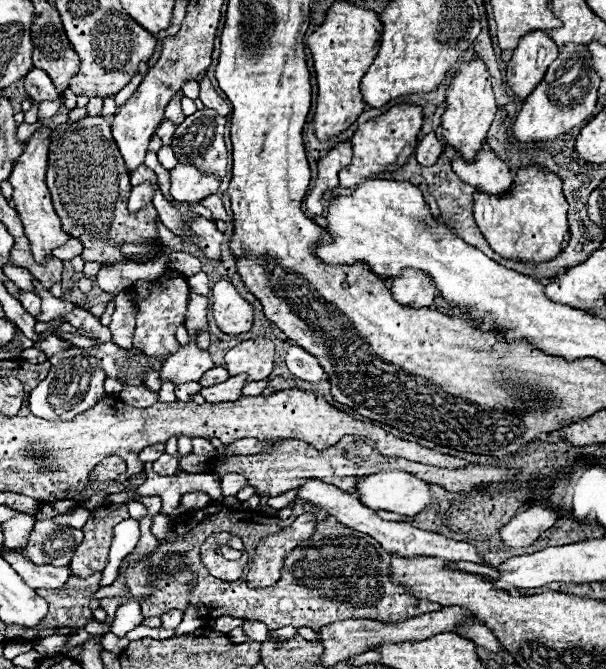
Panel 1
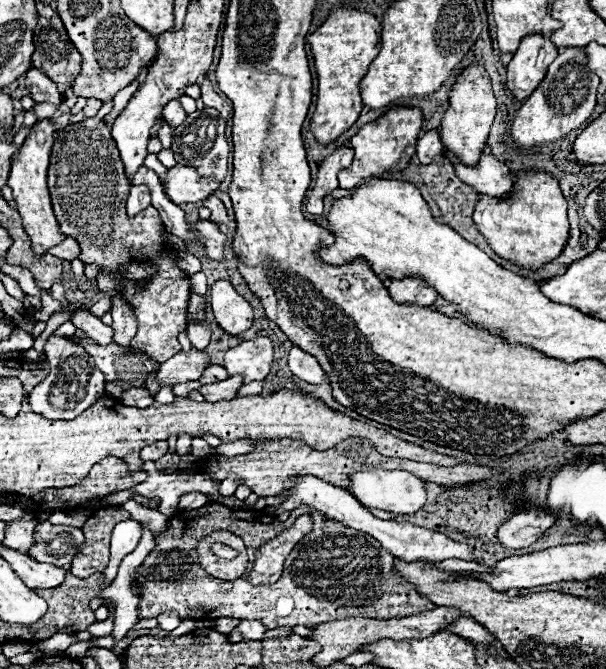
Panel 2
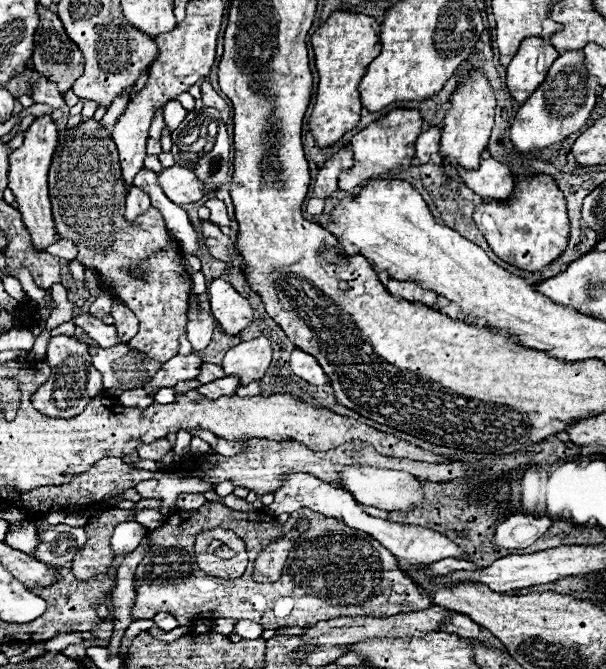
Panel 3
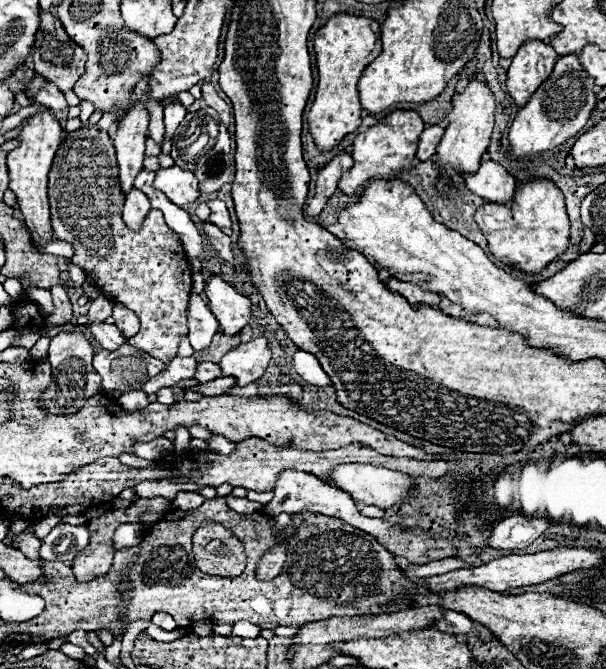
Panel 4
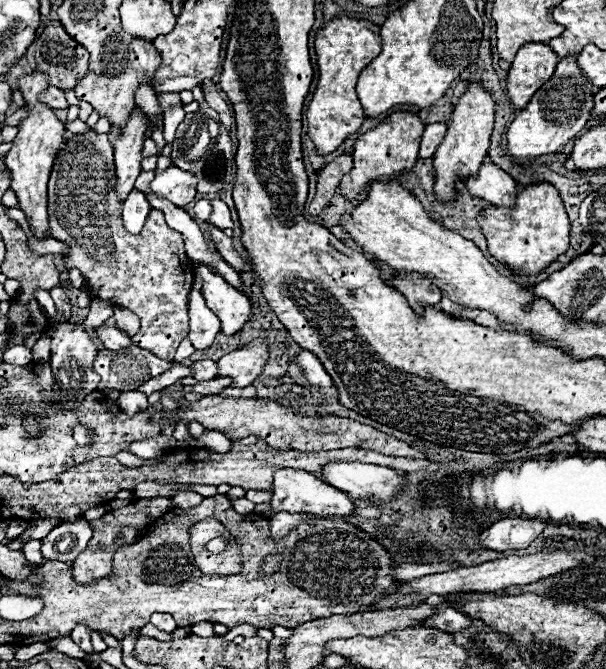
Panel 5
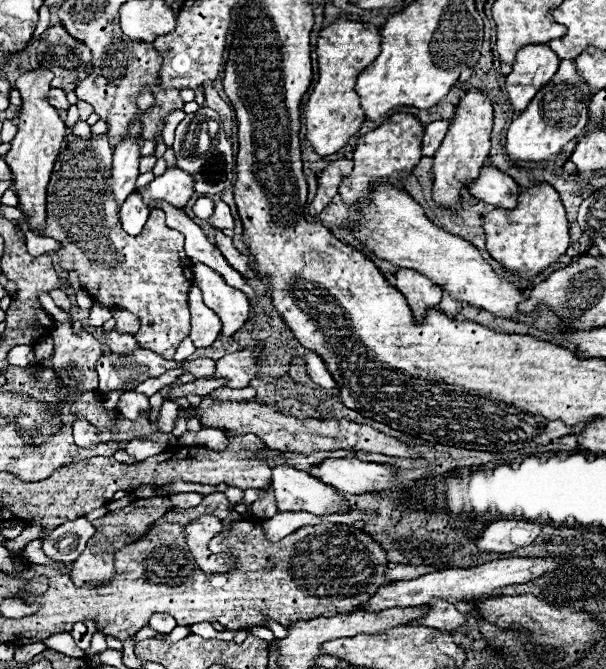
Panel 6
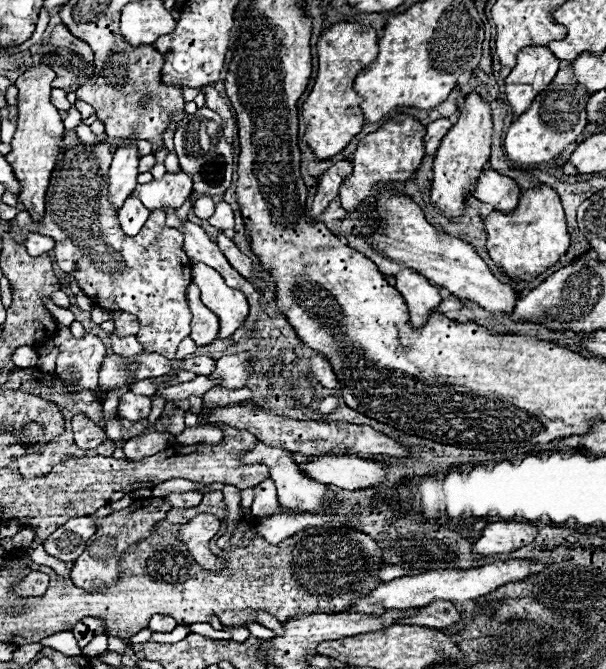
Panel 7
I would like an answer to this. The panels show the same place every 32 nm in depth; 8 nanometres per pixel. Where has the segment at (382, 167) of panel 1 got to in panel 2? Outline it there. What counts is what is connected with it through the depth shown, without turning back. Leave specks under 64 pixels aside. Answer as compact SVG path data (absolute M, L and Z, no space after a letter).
M394 106L384 116L364 124L358 130L358 134L350 138L350 144L354 148L354 162L350 168L344 168L338 174L340 188L346 188L346 190L356 188L366 178L374 178L378 174L392 170L400 162L404 150L416 146L420 130L422 130L422 112L420 108L408 108L408 106Z

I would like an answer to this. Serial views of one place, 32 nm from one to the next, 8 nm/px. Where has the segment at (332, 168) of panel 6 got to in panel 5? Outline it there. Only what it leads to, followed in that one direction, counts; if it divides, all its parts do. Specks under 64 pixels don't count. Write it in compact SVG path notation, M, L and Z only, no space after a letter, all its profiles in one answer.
M342 154L318 172L318 186L316 186L318 192L308 206L310 216L318 216L322 212L322 208L328 206L330 198L336 194L336 188L338 188L342 176L350 170L352 170L352 158L348 154Z

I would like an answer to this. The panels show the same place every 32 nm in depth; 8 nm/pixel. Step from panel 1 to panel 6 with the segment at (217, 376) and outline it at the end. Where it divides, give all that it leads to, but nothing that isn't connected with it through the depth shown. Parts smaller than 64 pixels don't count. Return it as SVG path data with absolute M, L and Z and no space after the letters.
M198 358L198 360L190 360L190 362L184 362L184 368L188 372L192 372L196 378L212 378L214 372L216 372L216 362L210 360L210 358Z

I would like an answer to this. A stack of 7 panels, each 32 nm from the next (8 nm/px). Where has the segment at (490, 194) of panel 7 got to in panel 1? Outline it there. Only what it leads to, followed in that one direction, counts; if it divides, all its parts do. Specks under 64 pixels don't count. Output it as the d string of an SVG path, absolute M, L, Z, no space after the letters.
M484 144L472 162L466 162L458 152L452 158L452 170L468 184L482 188L482 192L504 194L512 186L512 172L490 148Z

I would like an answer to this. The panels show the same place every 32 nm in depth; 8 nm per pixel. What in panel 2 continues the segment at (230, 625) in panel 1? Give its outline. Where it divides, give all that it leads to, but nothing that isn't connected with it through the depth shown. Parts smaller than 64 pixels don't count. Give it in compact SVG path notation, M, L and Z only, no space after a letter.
M218 618L218 620L214 620L214 630L222 632L222 634L230 634L238 624L240 624L240 620L236 620L236 618Z

